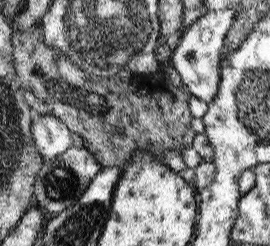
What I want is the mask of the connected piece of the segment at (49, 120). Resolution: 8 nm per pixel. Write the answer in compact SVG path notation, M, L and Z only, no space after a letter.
M43 114L34 119L32 135L36 147L46 159L61 156L73 145L71 130L54 114Z

